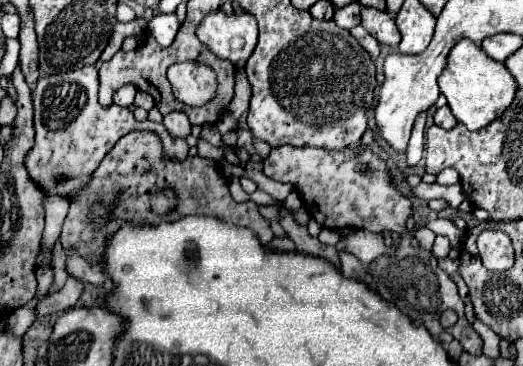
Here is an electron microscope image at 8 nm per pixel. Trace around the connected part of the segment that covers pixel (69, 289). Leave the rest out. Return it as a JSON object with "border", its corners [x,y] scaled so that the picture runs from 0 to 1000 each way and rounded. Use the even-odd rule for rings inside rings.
{"border":[[[132,754],[124,781],[98,806],[92,803],[76,836],[73,836],[73,863],[84,863],[84,858],[99,858],[107,847],[122,847],[122,842],[134,842],[149,825],[149,814],[157,809],[157,792],[161,792],[161,776],[145,760]]]}

